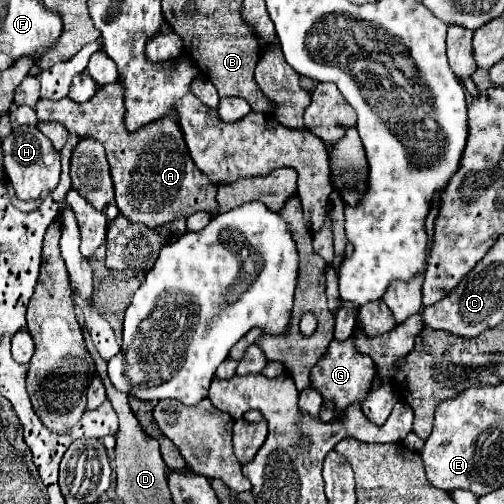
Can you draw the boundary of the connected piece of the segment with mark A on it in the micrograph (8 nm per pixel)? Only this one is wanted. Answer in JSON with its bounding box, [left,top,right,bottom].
[36,81,220,227]

